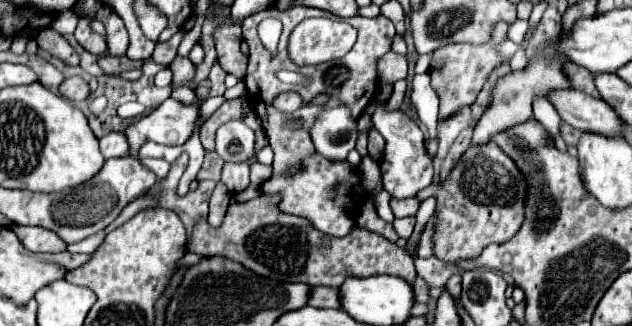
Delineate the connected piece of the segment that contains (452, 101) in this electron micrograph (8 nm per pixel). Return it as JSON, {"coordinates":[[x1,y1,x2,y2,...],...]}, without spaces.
{"coordinates":[[497,23,493,29,493,35,491,35,491,41,483,47,463,43,463,45,447,45,447,47,441,47,435,51,429,73,431,73,431,85,441,99,441,109,439,109,441,119,455,113,459,109,459,105,471,105,475,101,477,93,481,91,483,81,493,71,493,67,503,63,503,59,493,51,493,47,505,39,507,27,509,27,507,23]]}

